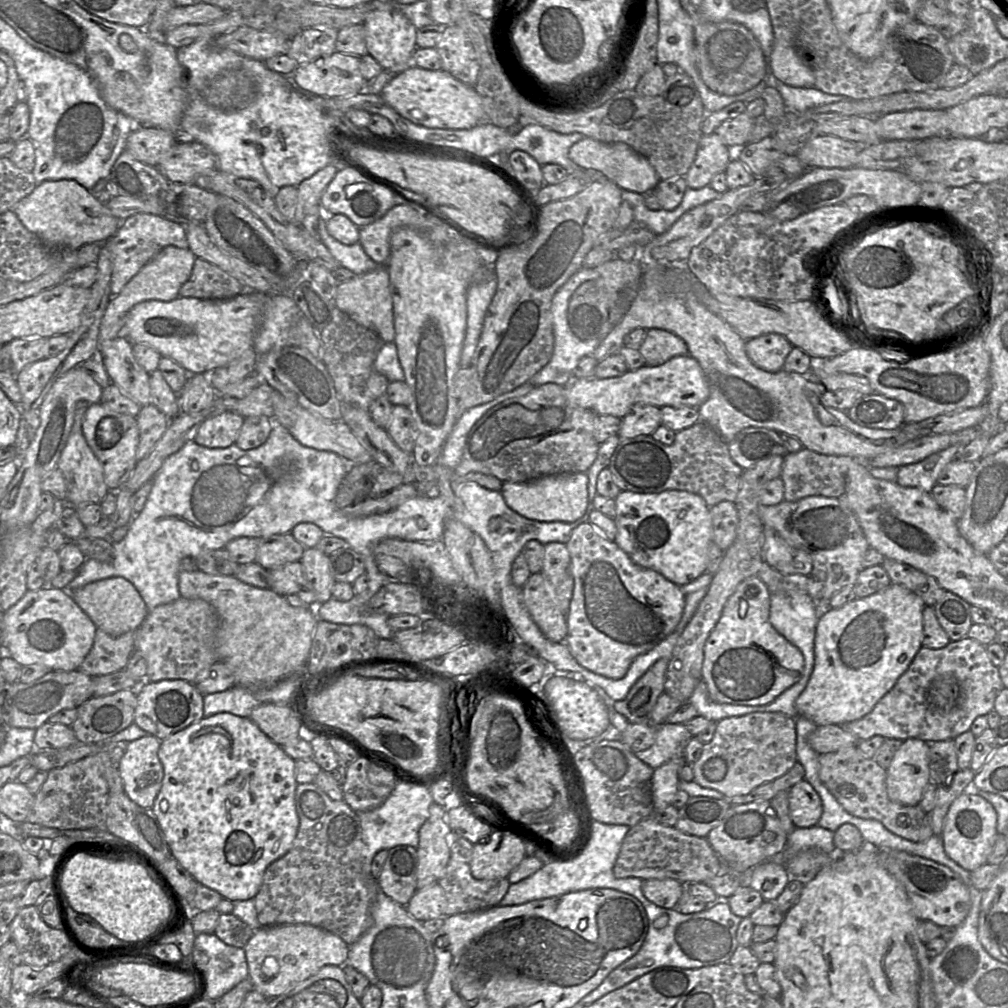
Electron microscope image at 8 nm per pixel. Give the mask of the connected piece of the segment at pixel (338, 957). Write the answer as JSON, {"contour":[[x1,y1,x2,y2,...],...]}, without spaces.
{"contour":[[282,924,258,928,243,949,253,989,272,999,316,974,323,966,346,964,349,947,339,936,320,927]]}

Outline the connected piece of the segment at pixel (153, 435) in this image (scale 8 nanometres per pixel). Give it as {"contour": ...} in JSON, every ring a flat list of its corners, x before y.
{"contour":[[152,403,142,406,136,417,139,442,137,462,145,458,167,430,170,420]]}

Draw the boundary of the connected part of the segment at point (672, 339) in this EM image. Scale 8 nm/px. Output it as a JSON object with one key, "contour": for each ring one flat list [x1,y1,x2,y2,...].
{"contour":[[657,328,646,330,639,351,648,366,659,366,676,356,688,355,687,345,680,337]]}

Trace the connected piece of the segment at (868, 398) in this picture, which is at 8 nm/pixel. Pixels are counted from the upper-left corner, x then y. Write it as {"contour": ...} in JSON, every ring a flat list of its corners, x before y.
{"contour":[[879,393,863,395,847,411,857,424,877,429,896,429,904,424,904,406,898,400]]}

